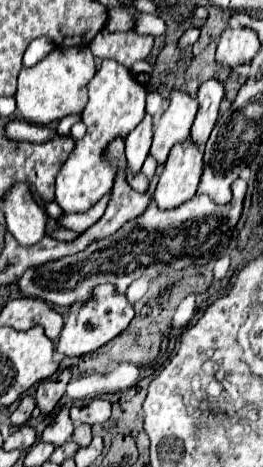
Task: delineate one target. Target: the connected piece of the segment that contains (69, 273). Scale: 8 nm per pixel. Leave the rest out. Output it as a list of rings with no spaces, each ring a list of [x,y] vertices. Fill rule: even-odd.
[[[237,180],[231,190],[231,202],[223,206],[217,206],[211,198],[205,196],[193,196],[189,202],[173,210],[159,210],[157,204],[151,202],[141,216],[133,218],[133,222],[125,222],[125,226],[121,226],[117,234],[101,238],[99,242],[89,244],[77,254],[53,260],[45,266],[35,266],[33,270],[25,270],[25,274],[21,274],[21,278],[17,280],[19,290],[25,296],[35,296],[57,306],[71,306],[75,300],[89,300],[93,296],[93,286],[97,284],[109,282],[115,284],[119,292],[125,292],[129,284],[141,276],[183,270],[193,262],[207,264],[211,258],[225,252],[231,244],[237,220],[243,210],[245,190],[247,182]],[[139,232],[143,234],[133,240],[133,236]],[[131,240],[135,242],[133,246],[129,244]]]

